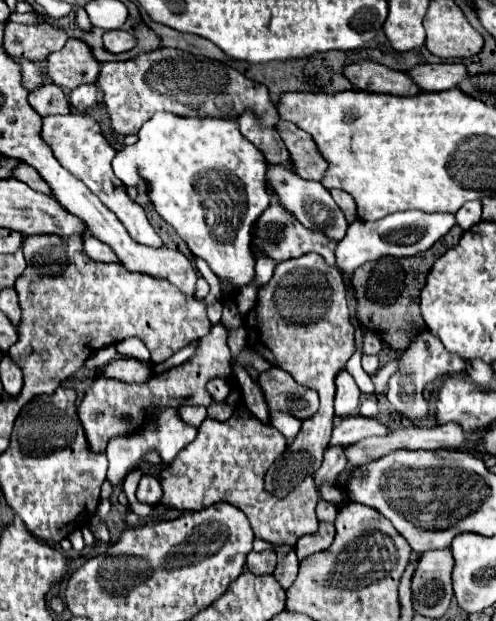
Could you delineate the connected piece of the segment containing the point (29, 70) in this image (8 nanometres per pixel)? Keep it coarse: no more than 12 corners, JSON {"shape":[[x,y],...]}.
{"shape":[[24,58],[22,64],[24,86],[28,90],[44,84],[44,76],[38,66]]}

